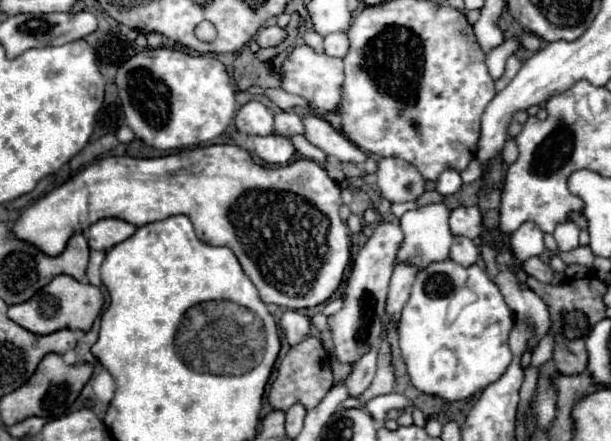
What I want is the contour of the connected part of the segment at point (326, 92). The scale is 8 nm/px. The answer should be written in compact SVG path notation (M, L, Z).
M296 46L280 66L282 74L282 90L290 94L298 94L308 100L314 114L336 112L342 98L342 82L344 82L344 64L342 58L332 58L326 54L314 52L310 46Z

